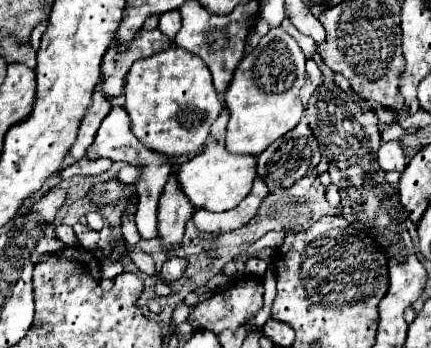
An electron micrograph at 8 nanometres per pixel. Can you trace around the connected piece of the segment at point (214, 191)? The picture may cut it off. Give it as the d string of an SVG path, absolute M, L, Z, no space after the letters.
M224 104L223 113L217 117L215 125L215 141L209 141L205 149L185 163L171 165L171 175L181 185L181 191L197 209L207 211L227 211L237 207L237 203L251 191L255 179L257 159L251 155L233 155L225 151L225 125L229 119L229 111Z

